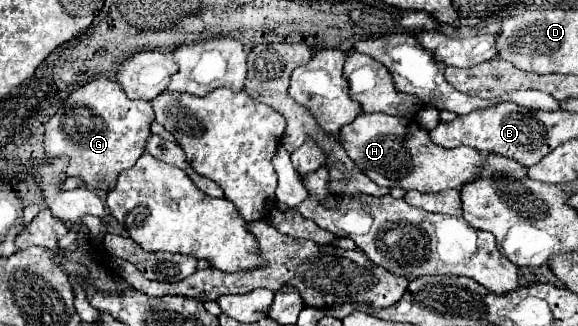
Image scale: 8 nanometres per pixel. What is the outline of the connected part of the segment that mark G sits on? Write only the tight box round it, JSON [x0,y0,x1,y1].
[46,77,154,191]

